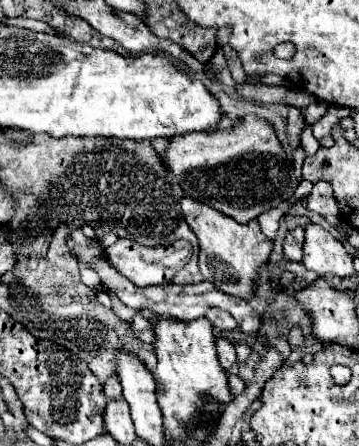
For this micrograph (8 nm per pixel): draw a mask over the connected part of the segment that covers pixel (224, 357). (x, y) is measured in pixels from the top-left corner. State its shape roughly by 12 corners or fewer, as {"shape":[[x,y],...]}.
{"shape":[[216,340],[218,360],[228,370],[236,364],[236,350],[228,340]]}

